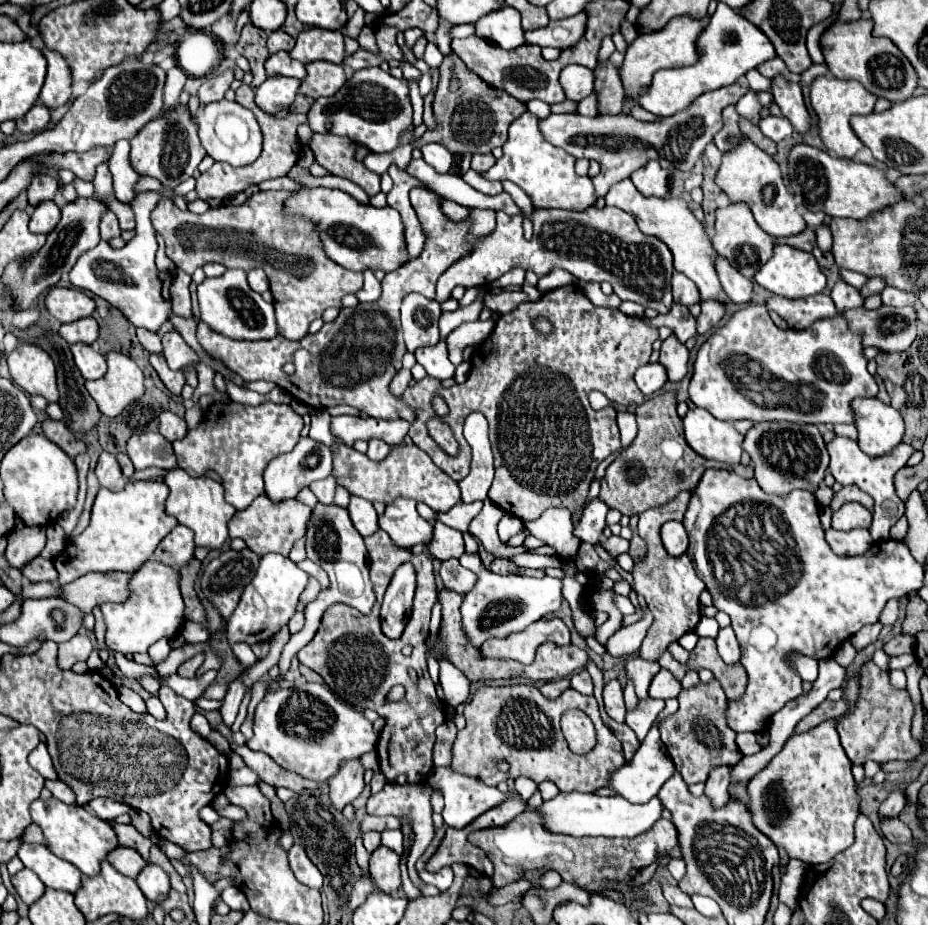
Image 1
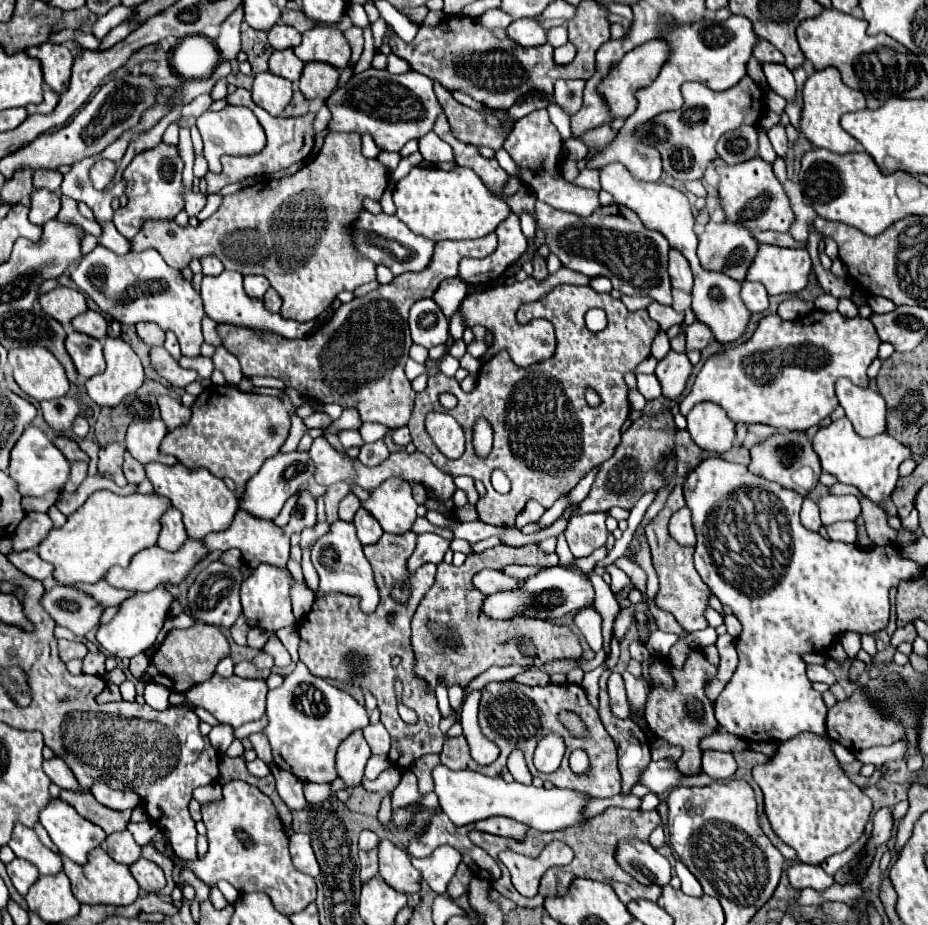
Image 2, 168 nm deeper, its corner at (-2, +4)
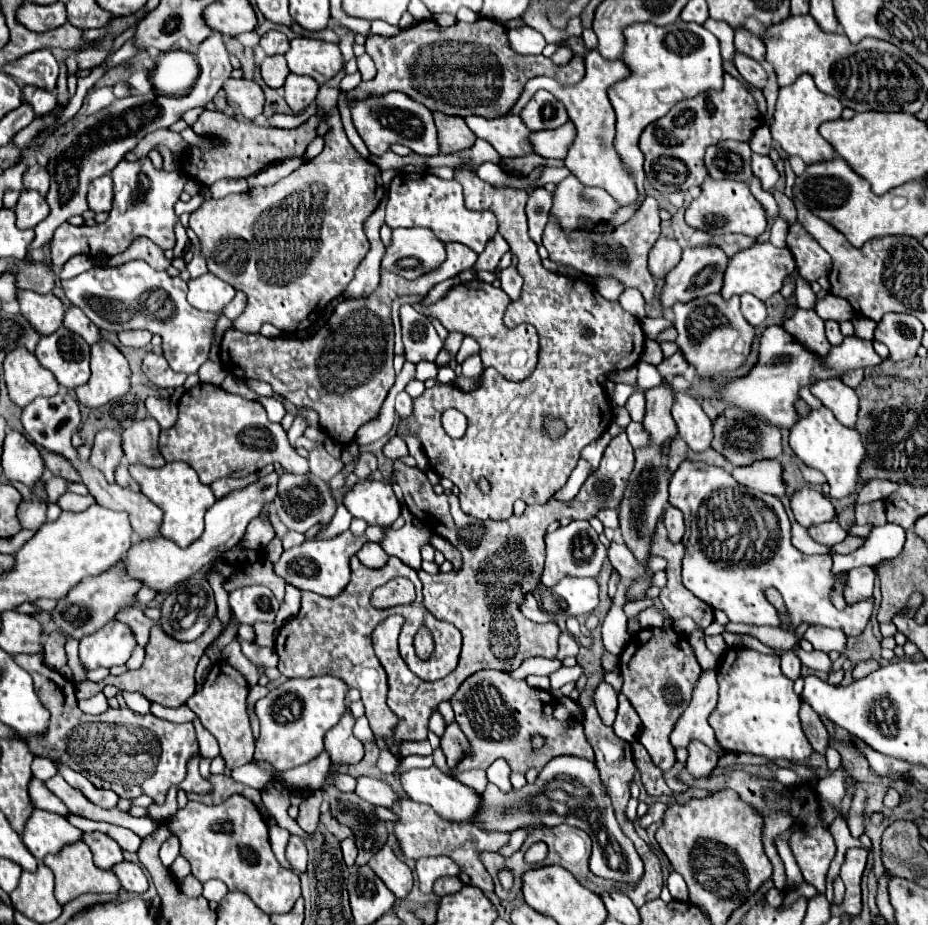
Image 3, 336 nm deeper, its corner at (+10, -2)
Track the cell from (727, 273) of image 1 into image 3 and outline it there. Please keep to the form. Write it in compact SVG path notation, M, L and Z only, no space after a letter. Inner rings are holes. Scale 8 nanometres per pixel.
M744 293L740 295L740 309L742 309L742 315L744 319L750 323L750 325L760 325L764 323L766 319L766 307L762 301L758 301L754 295L750 293Z

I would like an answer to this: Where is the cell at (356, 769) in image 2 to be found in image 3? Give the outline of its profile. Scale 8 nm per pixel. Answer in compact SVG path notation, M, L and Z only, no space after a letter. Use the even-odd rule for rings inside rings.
M346 713L346 717L342 717L340 723L334 725L326 733L324 745L326 745L326 751L330 755L334 769L344 769L344 767L356 765L364 755L364 747L354 737L352 727L354 727L354 717L350 713Z

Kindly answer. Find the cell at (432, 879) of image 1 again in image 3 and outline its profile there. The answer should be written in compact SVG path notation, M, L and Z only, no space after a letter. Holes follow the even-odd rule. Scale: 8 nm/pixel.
M422 857L416 861L416 873L420 881L420 891L422 893L432 893L432 885L438 877L444 875L458 875L458 865L450 857Z

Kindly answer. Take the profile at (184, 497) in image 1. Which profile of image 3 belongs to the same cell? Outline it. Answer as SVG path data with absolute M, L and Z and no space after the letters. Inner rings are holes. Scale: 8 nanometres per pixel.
M166 463L162 469L150 469L146 465L128 467L132 479L140 485L140 491L164 511L164 523L160 527L162 537L172 539L178 547L188 547L204 533L204 513L214 505L216 497L210 485L204 485L196 471L188 463Z

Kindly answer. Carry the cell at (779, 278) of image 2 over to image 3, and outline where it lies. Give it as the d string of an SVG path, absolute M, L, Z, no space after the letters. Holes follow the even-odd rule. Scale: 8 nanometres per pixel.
M768 241L766 243L756 243L754 247L744 249L730 259L726 275L724 275L724 287L722 287L720 293L726 299L732 297L732 295L752 293L760 301L766 301L768 297L772 297L774 293L778 293L782 289L784 279L788 275L792 275L794 269L796 269L796 261L794 261L794 255L790 253L790 249L778 249Z

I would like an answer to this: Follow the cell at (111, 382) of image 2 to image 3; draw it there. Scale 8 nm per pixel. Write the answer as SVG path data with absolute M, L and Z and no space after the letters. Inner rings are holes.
M98 341L92 345L90 367L90 381L76 389L76 399L80 405L94 409L128 393L130 367L126 357L112 343Z

